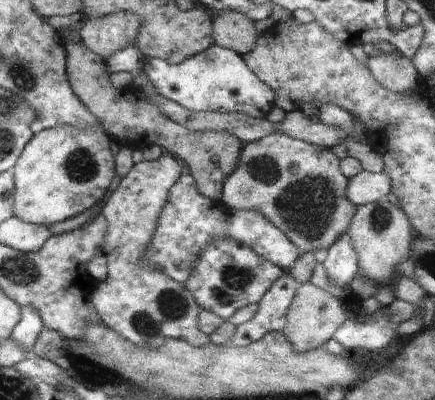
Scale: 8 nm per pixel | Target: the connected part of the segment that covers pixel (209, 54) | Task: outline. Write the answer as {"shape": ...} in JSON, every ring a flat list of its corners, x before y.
{"shape":[[215,43,179,64,149,59,143,70,160,94,190,111,246,114,262,119,274,107,276,92,249,69,242,55]]}

